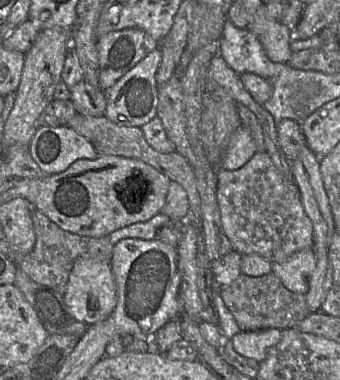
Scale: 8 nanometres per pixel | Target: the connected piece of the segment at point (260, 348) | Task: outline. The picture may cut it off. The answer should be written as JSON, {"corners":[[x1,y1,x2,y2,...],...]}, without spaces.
{"corners":[[269,328,258,331,240,331,231,340,238,354,260,363,266,358,269,348,280,341,282,330]]}

